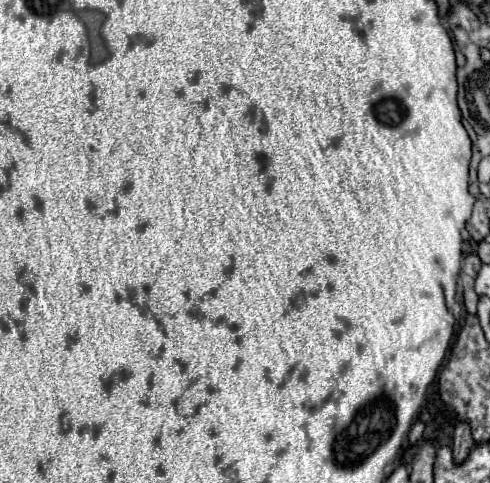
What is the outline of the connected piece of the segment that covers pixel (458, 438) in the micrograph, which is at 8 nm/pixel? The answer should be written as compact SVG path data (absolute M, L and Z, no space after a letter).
M458 422L456 430L454 430L454 438L452 438L454 464L462 464L468 458L472 446L474 446L474 440L472 440L472 434L470 434L468 426L464 426L464 422Z

